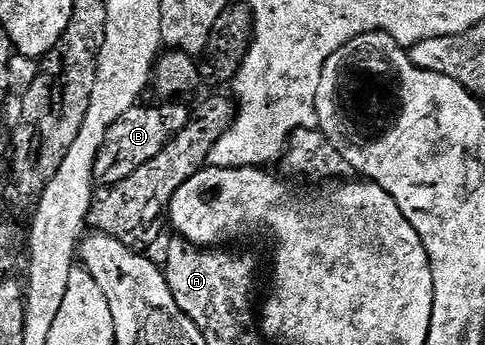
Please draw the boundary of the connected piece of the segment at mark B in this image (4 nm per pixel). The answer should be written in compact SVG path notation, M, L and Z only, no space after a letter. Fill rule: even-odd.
M184 103L144 104L132 105L130 111L123 113L114 123L114 127L110 127L106 143L102 143L102 151L96 160L94 177L97 182L104 185L122 183L126 175L134 175L134 171L138 171L142 163L150 163L150 159L154 159L154 155L158 155L162 147L166 147L166 143L170 143L170 139L178 131L182 131L182 127L186 127L190 109Z

